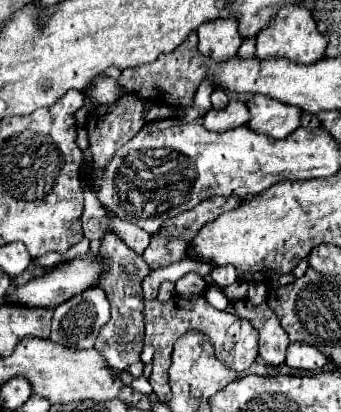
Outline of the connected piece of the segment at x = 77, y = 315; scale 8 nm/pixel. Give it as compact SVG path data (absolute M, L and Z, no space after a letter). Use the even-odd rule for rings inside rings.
M102 288L86 290L54 308L50 340L72 348L92 348L106 320L110 320L106 294Z

